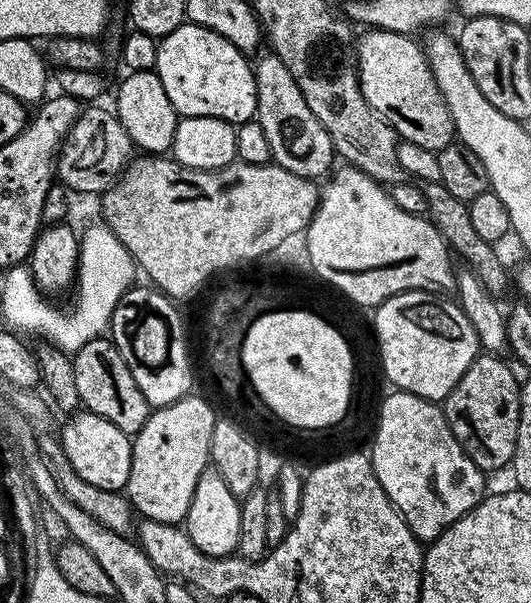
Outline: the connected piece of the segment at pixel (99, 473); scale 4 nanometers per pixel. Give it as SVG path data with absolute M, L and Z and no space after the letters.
M81 409L61 427L60 454L67 457L71 469L87 481L87 485L96 485L98 489L124 492L131 477L131 457L133 456L133 439L123 429L103 421L95 413Z

